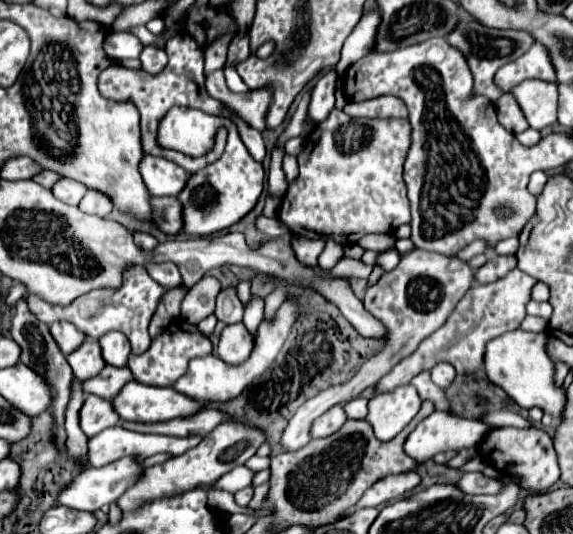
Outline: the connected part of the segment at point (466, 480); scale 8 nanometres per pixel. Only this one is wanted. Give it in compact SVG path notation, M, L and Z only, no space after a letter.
M466 473L454 483L462 493L480 495L480 493L498 493L502 485L496 479L490 479L482 473Z

